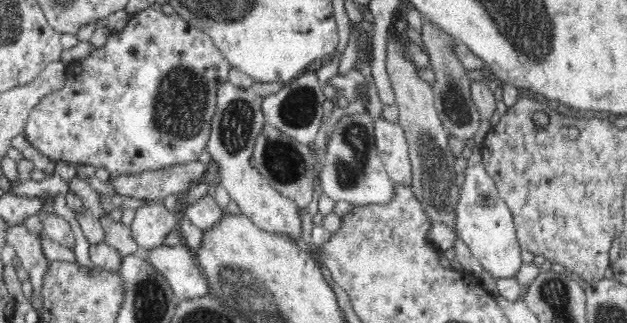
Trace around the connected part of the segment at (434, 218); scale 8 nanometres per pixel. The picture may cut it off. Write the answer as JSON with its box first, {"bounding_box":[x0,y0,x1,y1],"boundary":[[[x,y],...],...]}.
{"bounding_box":[386,39,461,240],"boundary":[[[388,39],[386,68],[398,107],[398,125],[403,129],[409,146],[412,162],[411,189],[417,202],[420,203],[421,210],[425,212],[428,222],[444,224],[454,232],[454,240],[456,240],[458,237],[456,204],[460,204],[461,192],[460,180],[456,180],[456,171],[453,170],[456,157],[452,156],[452,151],[448,147],[448,133],[435,109],[433,87],[418,75],[420,68],[404,57],[404,48],[406,48],[406,42],[400,43]]]}

